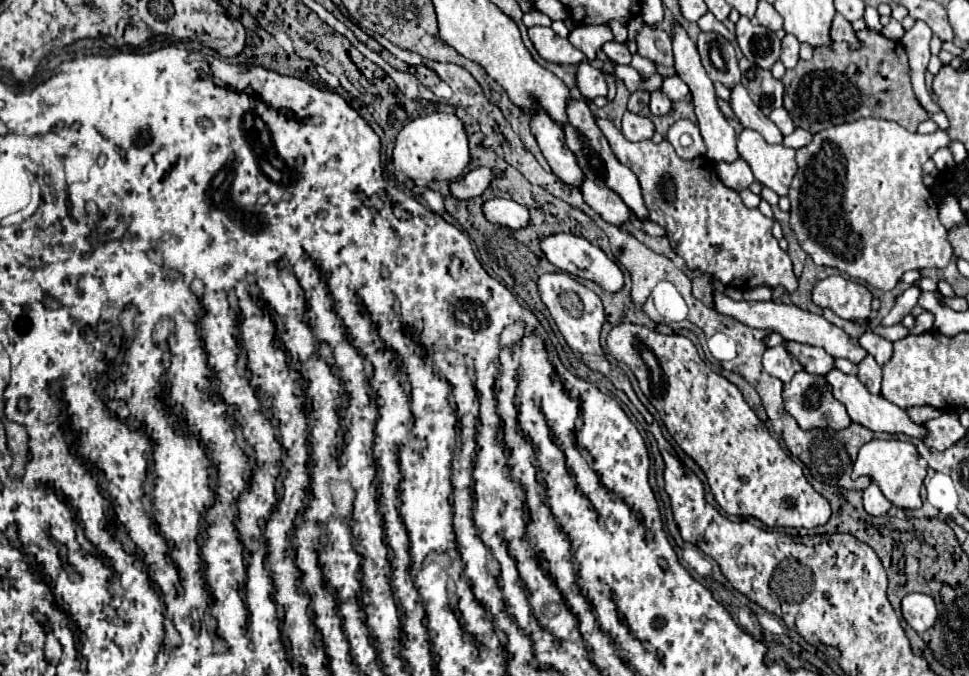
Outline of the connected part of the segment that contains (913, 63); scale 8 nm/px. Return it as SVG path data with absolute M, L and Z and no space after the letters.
M915 21L913 29L909 29L905 33L905 37L901 39L907 55L909 55L909 67L911 67L911 81L913 81L913 91L915 97L919 99L919 103L923 105L925 111L929 113L939 113L939 105L931 99L931 93L925 87L925 71L927 71L927 63L931 59L929 53L929 41L933 37L933 31L929 29L929 25L925 21Z

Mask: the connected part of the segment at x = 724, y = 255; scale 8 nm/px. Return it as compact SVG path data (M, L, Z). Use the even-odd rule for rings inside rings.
M595 117L595 123L607 137L617 159L639 179L649 219L667 231L671 247L685 259L689 269L699 269L739 291L757 285L783 285L789 293L797 289L791 259L771 235L773 221L759 209L747 209L737 191L725 187L717 179L713 161L707 157L685 161L677 157L669 141L659 145L653 141L631 143L611 121Z

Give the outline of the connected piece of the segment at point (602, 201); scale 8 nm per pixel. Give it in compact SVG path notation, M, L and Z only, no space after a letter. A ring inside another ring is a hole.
M585 179L585 183L581 185L581 193L585 203L593 211L597 211L603 217L603 221L611 225L619 225L619 227L629 221L629 213L627 213L629 209L627 205L623 205L623 199L615 191L607 187L599 187L593 181Z

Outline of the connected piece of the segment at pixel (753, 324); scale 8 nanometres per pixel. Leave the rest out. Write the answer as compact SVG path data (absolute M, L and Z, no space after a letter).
M713 291L713 309L719 311L721 315L729 315L729 317L737 319L739 323L743 323L743 325L747 325L751 329L769 329L769 331L779 333L783 339L823 347L831 357L843 357L843 359L849 359L851 363L859 363L863 357L867 357L867 351L859 345L857 339L849 337L843 329L835 327L825 317L809 313L809 311L799 309L795 305L783 305L783 303L775 303L775 301L765 301L765 303L759 303L759 301L735 301L735 299L727 297L721 291Z

